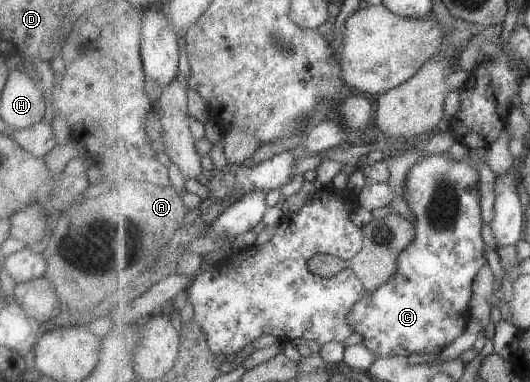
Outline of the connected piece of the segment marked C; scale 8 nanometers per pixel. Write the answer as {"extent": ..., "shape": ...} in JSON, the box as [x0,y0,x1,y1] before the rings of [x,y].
{"extent":[349,152,487,360],"shape":[[[442,152],[441,154],[432,154],[431,156],[426,156],[425,158],[420,157],[417,159],[415,164],[409,168],[405,178],[405,184],[407,184],[407,194],[405,198],[409,203],[409,208],[413,210],[412,223],[417,229],[417,236],[415,240],[409,244],[406,250],[401,252],[399,256],[399,274],[395,278],[391,278],[387,284],[383,284],[379,290],[375,292],[367,292],[365,298],[361,302],[357,302],[353,306],[353,314],[349,316],[351,324],[355,326],[355,332],[360,334],[363,338],[362,343],[371,350],[375,352],[378,357],[383,358],[403,358],[406,360],[410,355],[413,354],[437,354],[441,350],[449,346],[454,340],[457,340],[463,332],[467,323],[472,318],[472,300],[475,296],[475,278],[479,276],[479,270],[487,264],[487,258],[485,258],[485,242],[481,238],[481,228],[485,227],[486,223],[483,220],[483,210],[482,210],[482,198],[481,190],[479,190],[479,172],[477,171],[477,166],[471,164],[471,160],[467,157],[461,160],[449,160],[447,155]]]}

